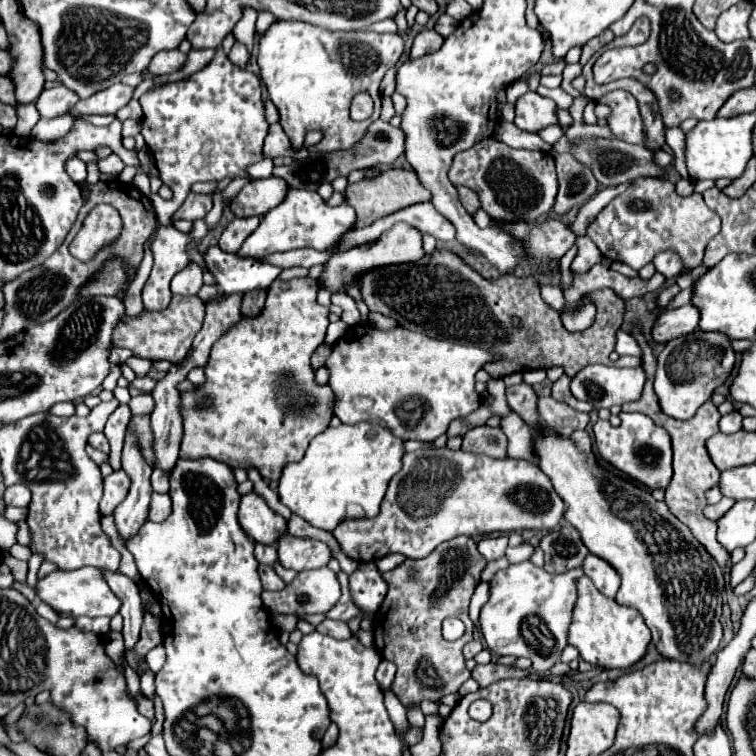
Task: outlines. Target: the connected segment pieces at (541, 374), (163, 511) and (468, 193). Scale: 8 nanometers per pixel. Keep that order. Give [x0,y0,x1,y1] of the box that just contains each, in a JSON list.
[[523,369,547,385],[147,494,171,522],[457,186,481,214]]

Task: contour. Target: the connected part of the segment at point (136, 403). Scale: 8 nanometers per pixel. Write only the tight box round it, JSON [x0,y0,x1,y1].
[129,394,155,414]

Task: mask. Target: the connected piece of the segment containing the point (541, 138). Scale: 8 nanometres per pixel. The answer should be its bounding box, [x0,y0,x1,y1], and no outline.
[495,122,563,152]

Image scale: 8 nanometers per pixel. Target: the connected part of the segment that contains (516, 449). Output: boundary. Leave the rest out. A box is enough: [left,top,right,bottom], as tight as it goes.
[501,412,537,462]

